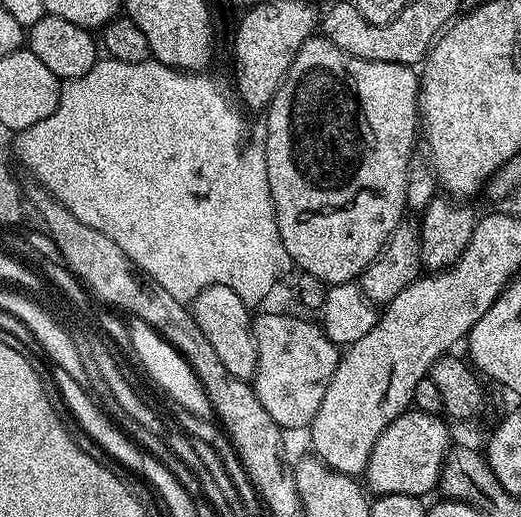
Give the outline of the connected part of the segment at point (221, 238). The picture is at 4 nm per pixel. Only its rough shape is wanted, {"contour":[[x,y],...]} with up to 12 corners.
{"contour":[[105,56],[32,177],[186,304],[291,270],[267,160],[201,72]]}

